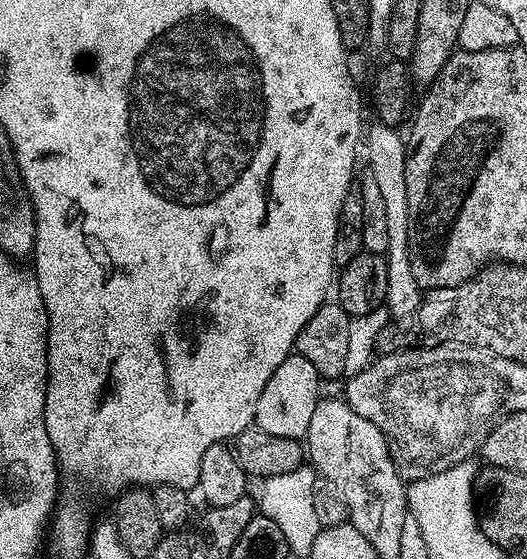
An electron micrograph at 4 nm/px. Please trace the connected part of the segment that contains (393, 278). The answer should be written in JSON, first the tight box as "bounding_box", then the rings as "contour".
{"bounding_box":[365,123,421,317],"contour":[[[368,123],[365,128],[365,148],[367,144],[367,164],[371,167],[369,176],[377,182],[386,209],[386,228],[389,230],[389,246],[385,253],[389,286],[385,308],[392,317],[414,317],[421,301],[419,283],[413,278],[409,266],[409,193],[405,190],[405,162],[407,161],[407,144],[398,136],[396,129],[389,124]]]}

